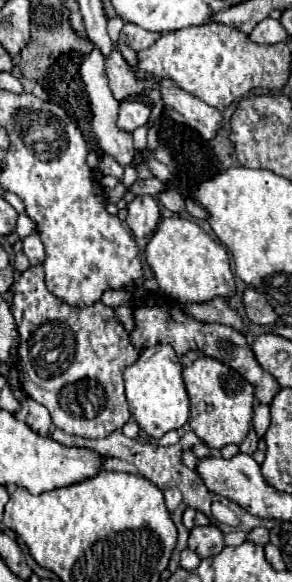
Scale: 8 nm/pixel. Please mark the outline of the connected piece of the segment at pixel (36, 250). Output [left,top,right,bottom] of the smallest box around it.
[22,233,44,265]

